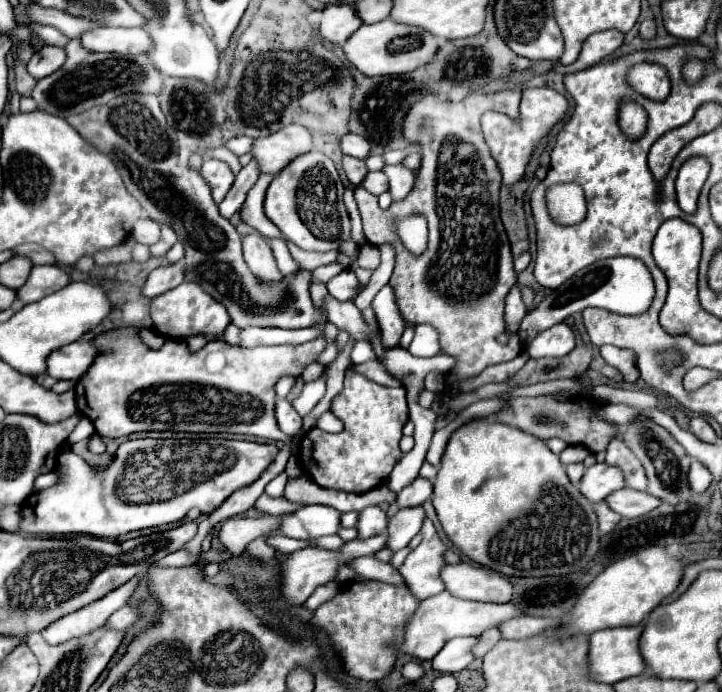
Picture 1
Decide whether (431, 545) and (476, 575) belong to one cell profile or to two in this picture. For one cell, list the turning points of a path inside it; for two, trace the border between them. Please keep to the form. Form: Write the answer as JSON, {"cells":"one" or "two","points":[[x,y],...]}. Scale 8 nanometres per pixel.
{"cells":"two","points":[[445,589],[444,581],[441,579],[441,569],[443,569],[443,567],[447,564]]}

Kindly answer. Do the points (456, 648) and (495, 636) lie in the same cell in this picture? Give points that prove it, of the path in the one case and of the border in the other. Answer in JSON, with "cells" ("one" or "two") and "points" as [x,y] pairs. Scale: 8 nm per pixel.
{"cells":"two","points":[[477,661],[475,659],[473,649],[479,644],[479,637]]}

